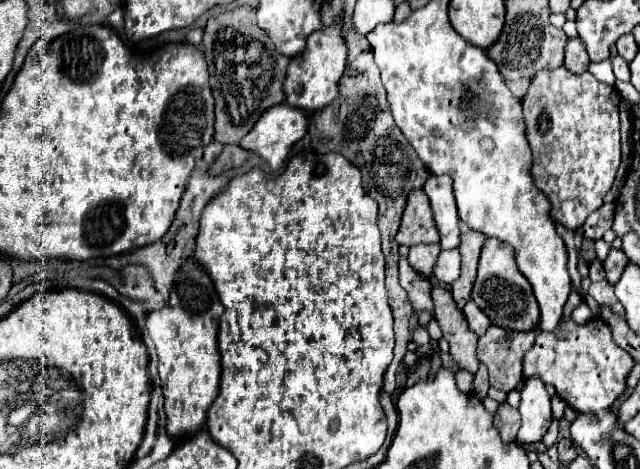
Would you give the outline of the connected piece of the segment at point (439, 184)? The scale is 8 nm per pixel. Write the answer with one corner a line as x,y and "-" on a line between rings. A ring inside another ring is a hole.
431,175
427,177
423,191
431,201
433,219
441,235
441,249
459,247
459,215
453,197
451,175

